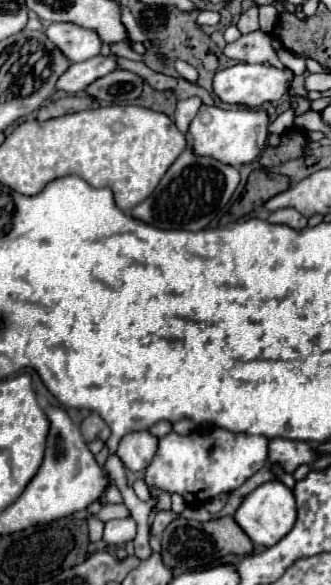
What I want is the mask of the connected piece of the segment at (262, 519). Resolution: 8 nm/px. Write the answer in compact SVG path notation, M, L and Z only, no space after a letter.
M268 481L264 485L260 485L258 489L254 489L238 507L236 515L234 515L236 523L244 529L244 533L252 539L254 545L262 545L262 547L272 547L276 545L296 523L296 499L292 489L288 489L284 483L280 481Z

